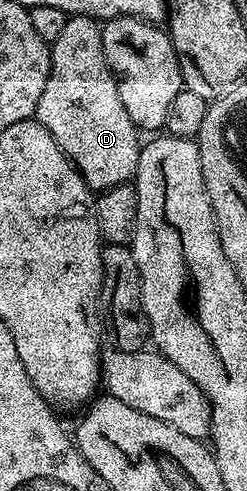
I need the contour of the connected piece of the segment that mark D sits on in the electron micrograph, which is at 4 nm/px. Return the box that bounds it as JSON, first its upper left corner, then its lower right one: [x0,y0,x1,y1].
[36,16,140,193]

